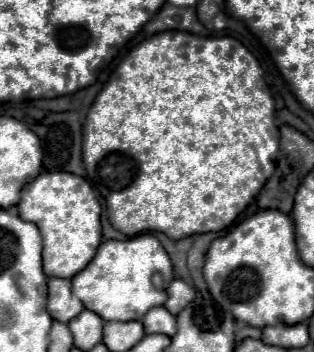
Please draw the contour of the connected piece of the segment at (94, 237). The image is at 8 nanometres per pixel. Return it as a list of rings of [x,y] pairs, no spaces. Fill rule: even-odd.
[[[66,171],[40,173],[40,177],[22,189],[18,211],[24,221],[32,221],[40,229],[44,239],[44,273],[48,277],[74,277],[84,265],[88,265],[102,241],[102,207],[84,177]]]

